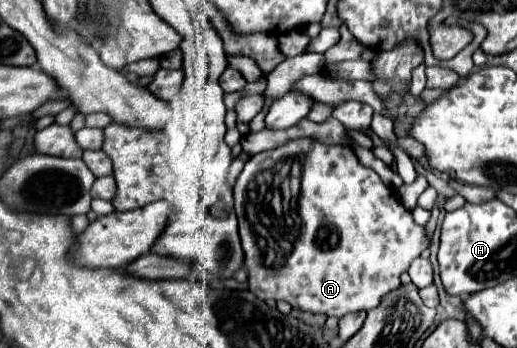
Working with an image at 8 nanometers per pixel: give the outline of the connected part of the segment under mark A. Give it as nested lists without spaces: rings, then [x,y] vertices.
[[[298,137],[292,141],[286,141],[284,145],[262,151],[252,155],[242,173],[236,177],[234,183],[234,201],[236,201],[236,215],[238,215],[238,227],[240,227],[240,239],[242,249],[246,253],[246,271],[250,273],[250,291],[260,299],[274,299],[274,301],[288,301],[292,307],[298,307],[302,311],[310,313],[324,313],[332,317],[342,317],[354,311],[370,311],[376,309],[382,301],[382,297],[394,289],[400,287],[400,275],[410,267],[410,261],[418,259],[424,249],[430,247],[430,237],[426,235],[426,227],[418,225],[412,219],[412,213],[402,207],[396,193],[382,183],[382,179],[368,167],[364,167],[350,145],[326,145],[320,139],[314,137]]]

